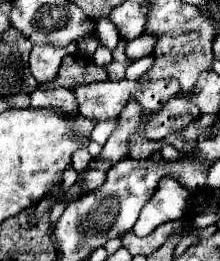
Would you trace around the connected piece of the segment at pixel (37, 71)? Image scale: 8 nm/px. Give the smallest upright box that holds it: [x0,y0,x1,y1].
[30,44,76,82]

